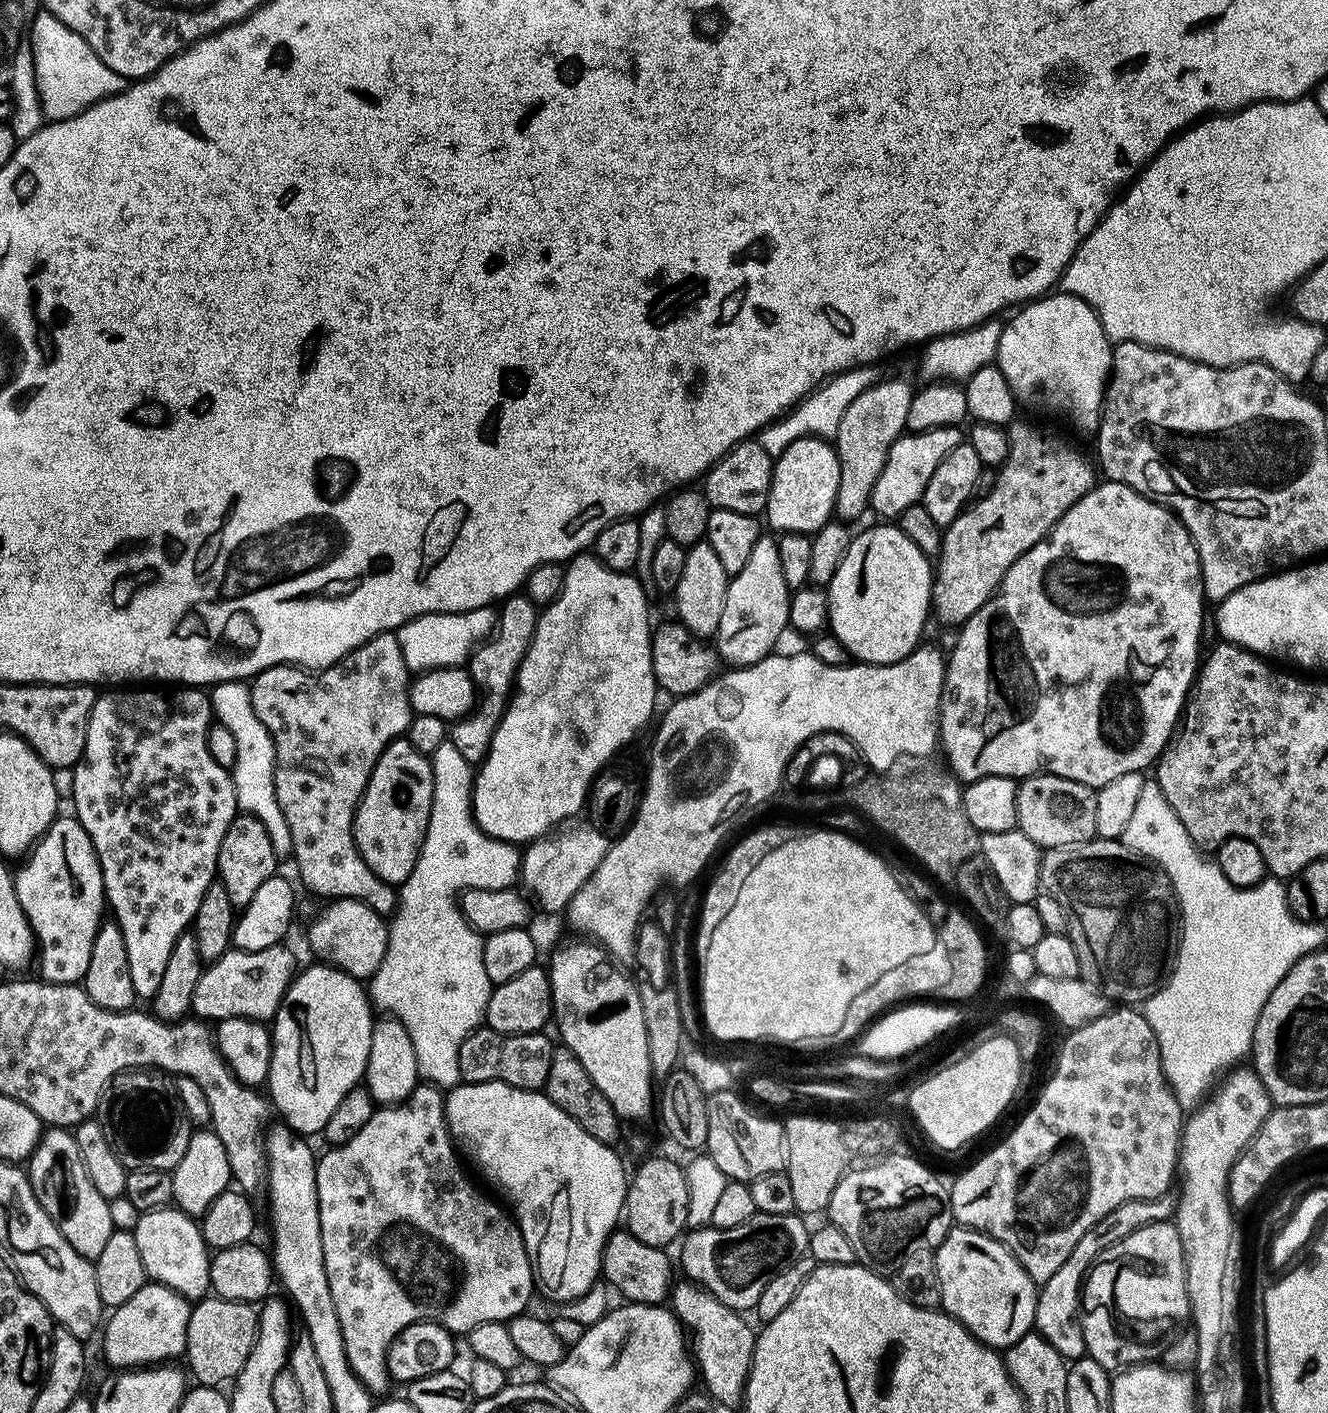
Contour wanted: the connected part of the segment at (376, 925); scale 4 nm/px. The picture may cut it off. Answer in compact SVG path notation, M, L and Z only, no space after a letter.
M337 900L327 906L308 932L313 950L324 959L321 961L325 965L338 968L358 981L371 981L388 953L389 925L385 917L357 900Z

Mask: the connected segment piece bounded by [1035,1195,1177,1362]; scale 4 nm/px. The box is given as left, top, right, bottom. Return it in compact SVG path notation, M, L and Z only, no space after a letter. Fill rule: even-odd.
M1171 1195L1157 1200L1126 1202L1126 1206L1118 1206L1114 1214L1102 1218L1102 1222L1098 1222L1098 1226L1094 1226L1094 1230L1090 1230L1090 1234L1086 1234L1082 1242L1078 1242L1074 1254L1070 1254L1070 1259L1058 1269L1058 1274L1054 1274L1054 1278L1050 1278L1050 1282L1046 1282L1039 1289L1035 1331L1042 1338L1046 1338L1046 1342L1050 1342L1050 1346L1054 1346L1054 1350L1058 1350L1058 1354L1062 1354L1064 1360L1075 1362L1088 1356L1086 1334L1082 1330L1080 1318L1084 1299L1084 1282L1097 1260L1130 1234L1151 1224L1169 1223L1175 1217L1176 1211L1177 1201Z

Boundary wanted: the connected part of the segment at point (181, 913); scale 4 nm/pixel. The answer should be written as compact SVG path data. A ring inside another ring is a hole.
M108 690L97 699L92 717L90 718L90 730L86 734L86 750L84 758L76 765L74 771L74 790L70 797L71 803L76 803L75 819L90 834L90 838L96 847L96 853L100 859L100 865L104 871L104 893L108 895L107 907L116 915L120 923L120 936L124 939L122 951L129 955L130 975L133 979L134 990L141 1001L155 1001L158 994L158 986L162 986L162 977L174 954L174 946L183 936L189 935L190 929L196 923L198 910L202 910L202 898L206 898L206 890L217 883L220 871L220 855L222 854L222 838L226 838L226 830L238 815L236 802L236 787L232 781L231 771L218 762L214 762L212 753L212 726L214 713L209 693L204 690L160 690L164 692L128 692L132 690Z

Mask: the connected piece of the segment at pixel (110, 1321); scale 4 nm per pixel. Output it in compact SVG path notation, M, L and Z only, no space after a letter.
M155 1282L148 1283L126 1306L115 1309L103 1325L104 1356L109 1366L116 1368L112 1370L143 1370L181 1359L187 1350L192 1309L182 1294Z

